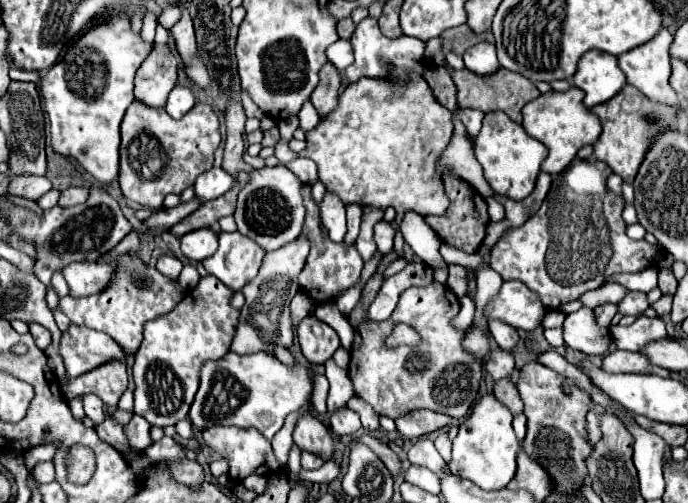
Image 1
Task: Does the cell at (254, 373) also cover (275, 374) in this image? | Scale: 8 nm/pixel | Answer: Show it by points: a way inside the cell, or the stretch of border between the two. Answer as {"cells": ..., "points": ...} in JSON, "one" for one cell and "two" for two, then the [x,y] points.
{"cells":"one","points":[[264,371]]}

